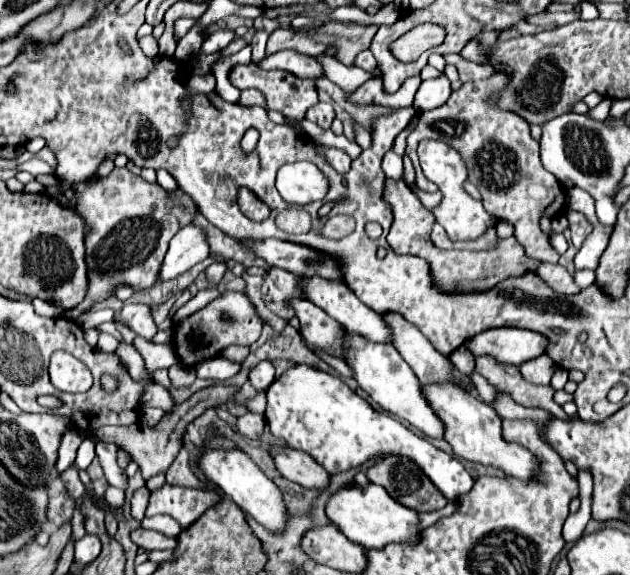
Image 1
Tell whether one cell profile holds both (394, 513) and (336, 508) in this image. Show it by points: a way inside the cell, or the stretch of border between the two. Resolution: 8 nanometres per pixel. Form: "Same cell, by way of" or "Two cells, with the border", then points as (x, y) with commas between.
Same cell, by way of (365, 514)

